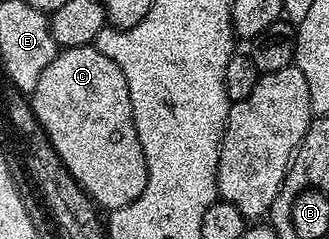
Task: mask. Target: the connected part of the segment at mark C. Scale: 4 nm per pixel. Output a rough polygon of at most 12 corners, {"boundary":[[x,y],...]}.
{"boundary":[[60,49],[30,104],[97,206],[142,195],[128,80]]}

